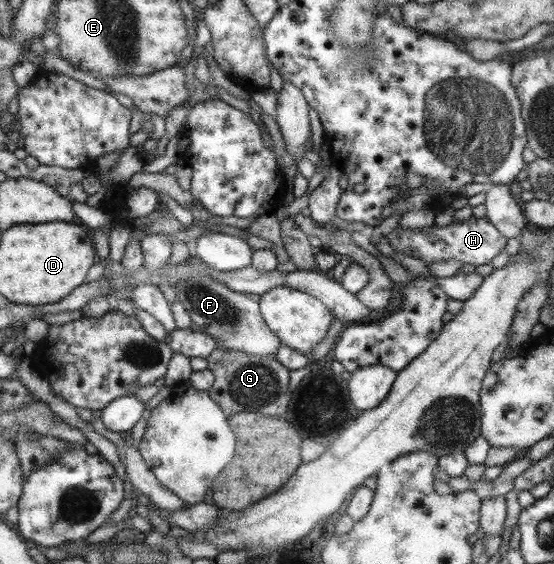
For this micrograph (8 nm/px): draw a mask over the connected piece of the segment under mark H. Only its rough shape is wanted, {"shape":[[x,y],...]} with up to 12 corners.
{"shape":[[486,218],[395,228],[395,253],[422,265],[485,265],[506,237]]}

